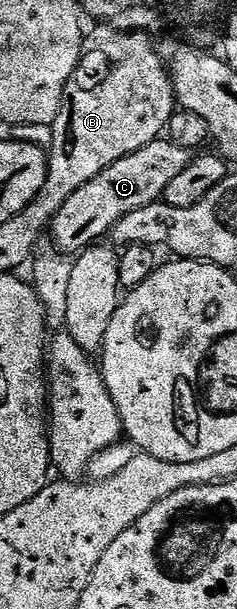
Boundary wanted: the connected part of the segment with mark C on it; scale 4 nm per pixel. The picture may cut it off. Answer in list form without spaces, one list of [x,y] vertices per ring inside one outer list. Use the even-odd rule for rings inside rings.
[[[159,138],[148,146],[136,150],[130,156],[112,162],[96,178],[92,178],[60,210],[52,221],[54,244],[59,253],[78,254],[91,247],[101,236],[105,237],[124,214],[140,210],[149,204],[157,204],[165,197],[168,182],[173,182],[192,159],[191,149],[175,144],[169,138]]]

